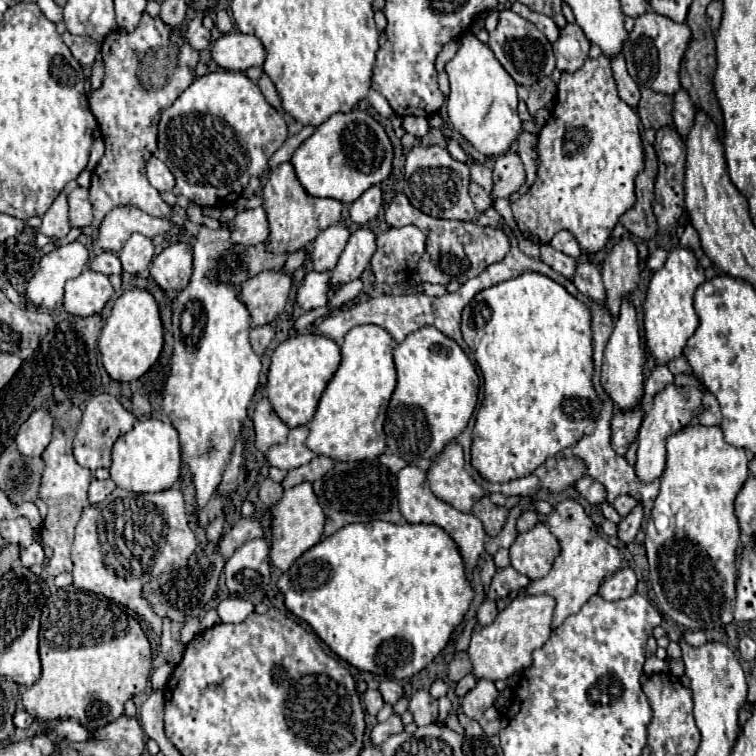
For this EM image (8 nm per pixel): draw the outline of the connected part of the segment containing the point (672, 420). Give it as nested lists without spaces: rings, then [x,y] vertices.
[[[671,383],[655,395],[651,409],[643,417],[639,437],[637,437],[639,449],[637,449],[635,471],[641,481],[649,483],[649,481],[661,477],[661,473],[665,471],[665,459],[667,459],[667,449],[665,449],[667,435],[675,435],[675,431],[681,431],[683,427],[687,427],[693,417],[699,417],[699,411],[703,411],[703,393],[701,391],[683,391],[683,387]]]

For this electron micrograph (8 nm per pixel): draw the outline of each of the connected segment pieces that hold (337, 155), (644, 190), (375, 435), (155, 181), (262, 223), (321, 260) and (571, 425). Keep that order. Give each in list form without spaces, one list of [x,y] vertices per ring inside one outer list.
[[[365,111],[335,113],[321,123],[315,133],[293,153],[291,163],[297,179],[313,197],[331,197],[341,203],[353,203],[369,187],[381,183],[391,173],[393,145],[385,129]]]
[[[651,145],[645,147],[645,169],[635,179],[635,205],[621,215],[619,223],[635,237],[653,239],[657,233],[657,221],[653,215],[653,183],[657,175],[657,155]]]
[[[359,325],[353,327],[341,345],[341,365],[333,379],[329,381],[325,393],[321,395],[317,413],[313,421],[309,423],[309,437],[305,445],[317,453],[317,455],[327,455],[331,459],[339,461],[361,461],[361,459],[375,459],[385,451],[385,433],[383,433],[383,423],[385,423],[385,411],[389,405],[389,399],[395,391],[395,365],[393,365],[393,339],[391,335],[379,327],[379,325]]]
[[[151,157],[147,161],[147,177],[149,177],[149,183],[159,191],[159,193],[165,193],[165,191],[171,191],[175,187],[175,177],[171,175],[171,171],[167,169],[167,165],[157,159],[157,157]]]
[[[263,207],[247,209],[237,213],[235,229],[231,231],[233,243],[241,245],[259,245],[269,239],[269,223]]]
[[[343,223],[331,225],[327,229],[323,229],[317,239],[313,241],[313,253],[311,253],[311,261],[313,261],[313,269],[315,271],[327,271],[333,269],[337,265],[337,259],[341,257],[347,239],[349,239],[349,229]]]
[[[527,271],[477,293],[463,309],[463,339],[483,373],[485,397],[473,427],[471,463],[491,483],[531,475],[547,457],[573,447],[597,421],[603,401],[593,387],[591,311],[547,275]]]

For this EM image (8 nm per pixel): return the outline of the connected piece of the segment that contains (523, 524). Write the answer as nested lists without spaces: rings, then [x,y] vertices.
[[[525,511],[525,513],[521,513],[521,517],[517,519],[517,531],[519,531],[519,533],[529,531],[531,527],[535,527],[535,523],[539,523],[537,511]]]

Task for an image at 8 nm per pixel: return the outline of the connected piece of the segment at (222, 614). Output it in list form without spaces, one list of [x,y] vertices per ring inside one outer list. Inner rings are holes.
[[[229,597],[217,606],[221,623],[243,623],[253,611],[255,611],[255,603],[238,597]]]

